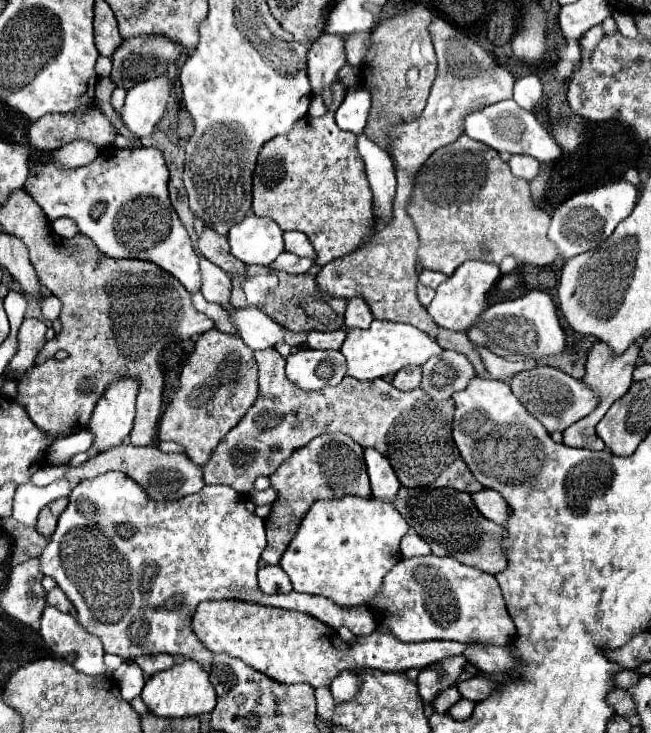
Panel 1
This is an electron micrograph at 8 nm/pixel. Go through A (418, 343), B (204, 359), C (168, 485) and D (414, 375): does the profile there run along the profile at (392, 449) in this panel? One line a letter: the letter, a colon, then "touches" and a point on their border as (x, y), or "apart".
A: touches (367, 379)
B: touches (245, 413)
C: touches (202, 476)
D: touches (402, 389)

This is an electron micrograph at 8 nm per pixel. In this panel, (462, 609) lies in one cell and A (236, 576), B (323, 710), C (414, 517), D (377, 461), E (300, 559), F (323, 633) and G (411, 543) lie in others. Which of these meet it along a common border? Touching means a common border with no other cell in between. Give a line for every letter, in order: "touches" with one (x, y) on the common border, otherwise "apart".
A: touches (373, 614)
B: apart
C: touches (463, 563)
D: apart
E: touches (383, 579)
F: touches (420, 642)
G: touches (416, 556)

